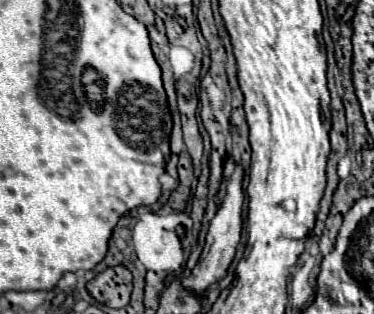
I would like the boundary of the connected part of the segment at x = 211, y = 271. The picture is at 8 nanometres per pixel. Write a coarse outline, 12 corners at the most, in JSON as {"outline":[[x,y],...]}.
{"outline":[[243,167],[223,179],[225,197],[209,223],[203,255],[185,289],[219,281],[241,239]]}

